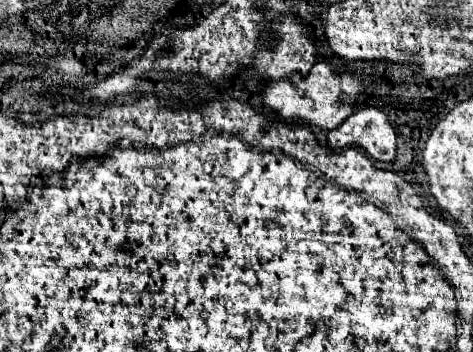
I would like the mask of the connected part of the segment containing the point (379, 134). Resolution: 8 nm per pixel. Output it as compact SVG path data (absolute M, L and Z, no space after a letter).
M367 106L351 114L339 128L329 132L327 140L331 148L357 146L379 162L395 160L397 150L395 128L389 122L389 118L379 108L373 106Z

